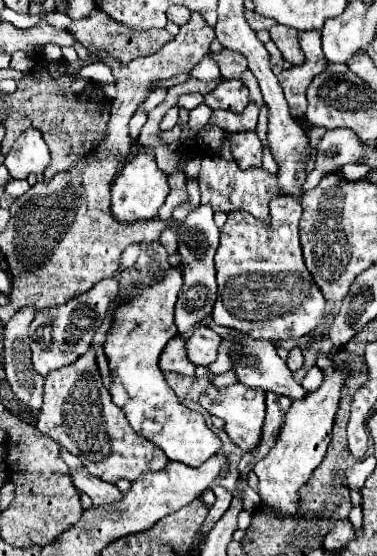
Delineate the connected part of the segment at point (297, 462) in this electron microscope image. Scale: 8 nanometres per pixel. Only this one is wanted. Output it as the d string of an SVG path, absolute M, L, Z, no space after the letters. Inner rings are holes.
M318 356L316 366L324 374L320 388L314 392L308 392L302 400L292 400L292 406L286 412L284 424L278 432L276 444L254 466L254 472L260 480L258 490L260 490L262 502L268 506L274 506L280 516L292 516L296 512L298 490L308 482L310 474L322 462L326 454L326 446L330 442L330 432L332 432L332 424L338 410L338 400L340 400L340 390L348 380L346 370L336 366L328 356Z

